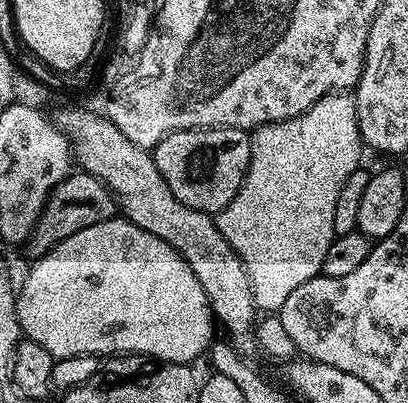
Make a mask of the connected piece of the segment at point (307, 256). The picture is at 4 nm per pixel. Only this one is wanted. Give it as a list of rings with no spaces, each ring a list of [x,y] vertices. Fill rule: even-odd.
[[[345,92],[322,97],[311,109],[304,111],[299,117],[293,117],[287,121],[273,121],[270,125],[259,125],[253,130],[250,139],[250,166],[246,172],[244,183],[232,199],[232,203],[228,203],[228,207],[224,207],[221,213],[217,214],[216,220],[218,230],[222,232],[224,239],[234,248],[236,255],[242,260],[242,266],[246,269],[252,287],[254,304],[259,310],[277,311],[282,309],[284,299],[288,299],[288,295],[292,295],[292,291],[296,291],[296,287],[308,283],[321,274],[324,255],[328,255],[328,247],[334,242],[336,236],[332,215],[336,212],[336,199],[340,195],[340,187],[344,187],[344,179],[348,179],[348,175],[352,175],[352,171],[359,168],[361,161],[358,160],[361,159],[362,153],[364,154],[364,146],[358,130],[358,107],[355,98]]]

